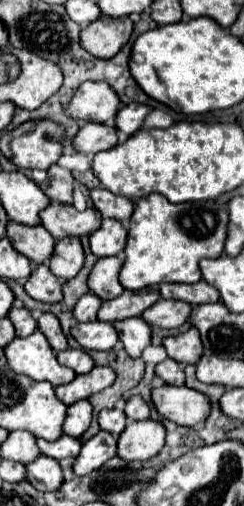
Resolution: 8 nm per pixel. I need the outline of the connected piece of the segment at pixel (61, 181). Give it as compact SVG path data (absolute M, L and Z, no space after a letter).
M53 164L47 170L47 180L39 184L39 188L49 196L51 202L71 204L73 202L73 176L69 170Z

